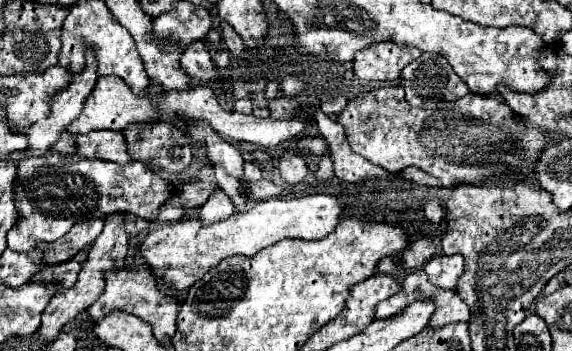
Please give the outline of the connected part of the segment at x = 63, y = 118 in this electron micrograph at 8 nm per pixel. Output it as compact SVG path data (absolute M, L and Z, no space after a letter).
M89 45L89 47L85 49L85 69L79 71L79 73L69 73L69 75L71 75L69 85L63 87L61 91L57 91L57 93L51 97L51 101L49 101L49 105L51 105L49 115L47 115L43 121L37 121L37 123L33 123L33 125L29 125L29 127L25 127L25 129L17 129L17 133L25 135L25 137L29 139L29 147L23 149L23 151L19 151L19 155L23 155L23 157L45 155L45 153L51 151L51 147L57 143L57 139L59 139L61 133L67 129L67 125L69 125L71 121L75 121L75 119L81 115L83 105L85 105L85 101L87 101L87 97L89 97L89 93L93 91L95 81L97 81L95 47Z

